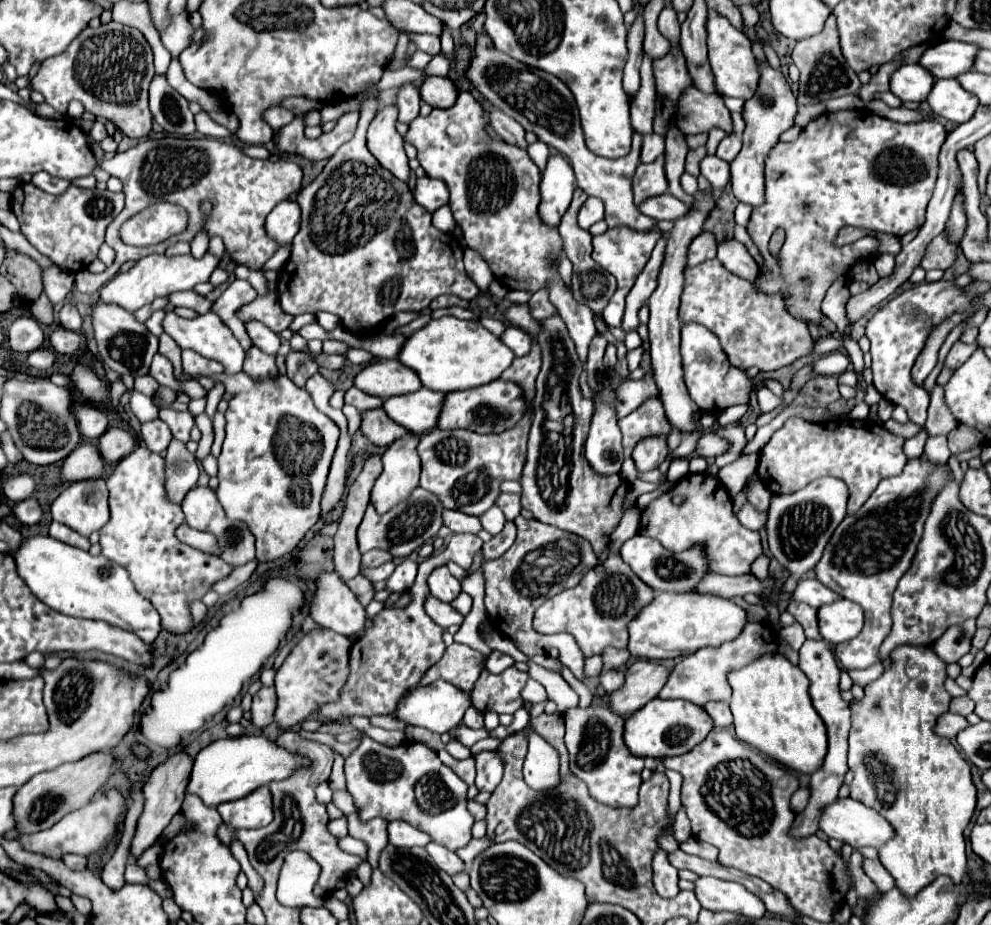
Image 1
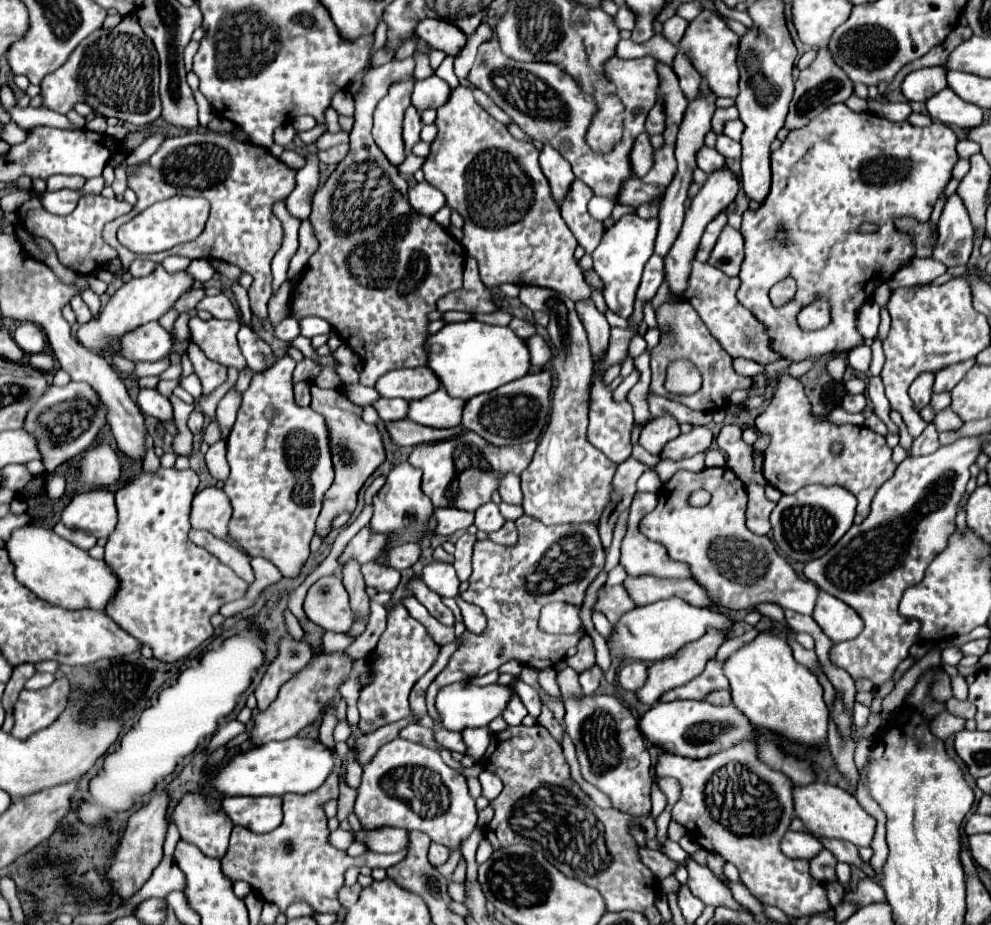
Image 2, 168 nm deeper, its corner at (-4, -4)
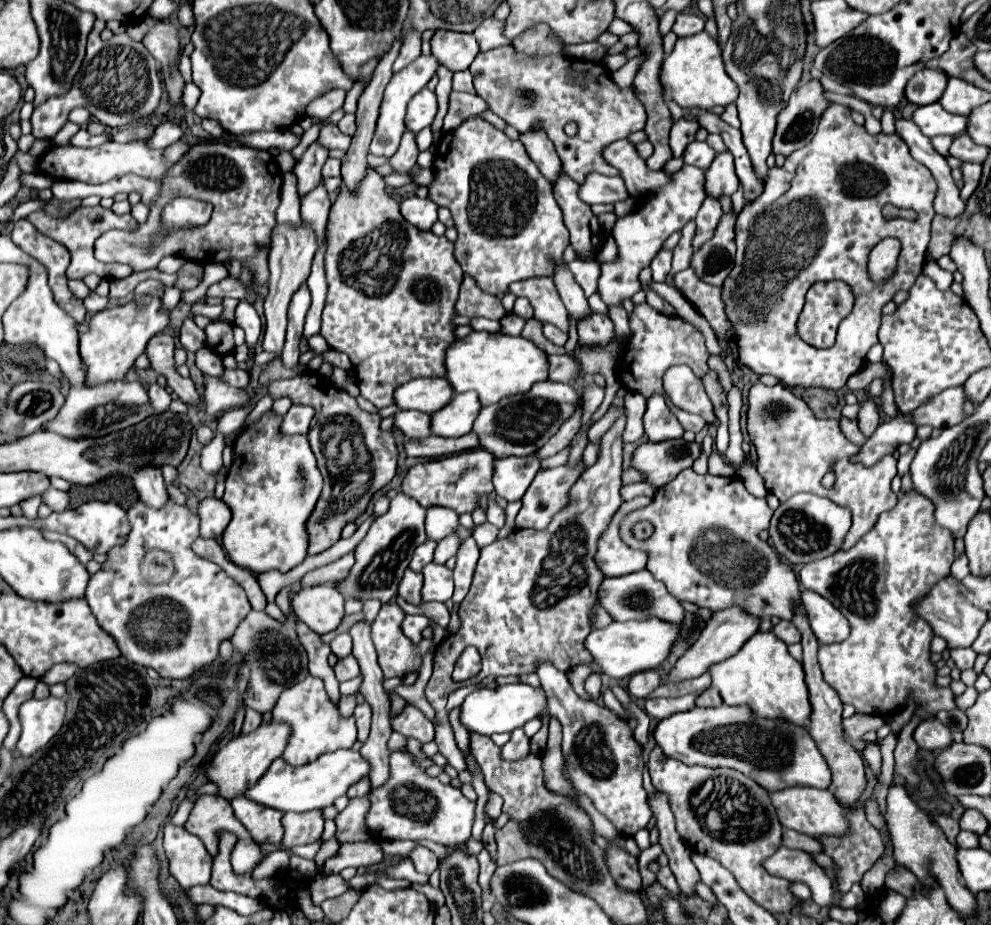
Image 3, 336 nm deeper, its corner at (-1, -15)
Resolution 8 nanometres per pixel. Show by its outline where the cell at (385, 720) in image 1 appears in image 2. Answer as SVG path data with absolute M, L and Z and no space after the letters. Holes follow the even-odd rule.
M351 748L347 753L347 775L346 780L353 789L357 789L357 785L359 785L359 781L361 781L362 777L362 767L355 759L355 751L354 748Z

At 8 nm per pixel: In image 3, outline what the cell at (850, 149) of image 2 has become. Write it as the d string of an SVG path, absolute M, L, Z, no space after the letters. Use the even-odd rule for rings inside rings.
M830 102L820 118L820 126L812 142L806 144L806 148L792 152L782 168L770 168L764 192L756 200L748 202L738 214L738 252L734 268L722 286L722 302L734 328L738 360L754 374L772 374L786 386L818 386L824 390L840 390L848 378L866 364L868 350L878 342L882 306L888 304L896 292L908 290L922 272L926 248L930 242L930 222L934 218L934 192L936 184L930 176L930 170L910 156L906 142L898 134L872 136L864 126L858 126L852 120L848 106ZM884 204L912 208L916 210L918 218L886 220L882 216ZM888 236L898 238L902 244L898 270L896 276L890 278L884 286L874 286L874 282L866 276L866 260L870 250ZM818 280L842 280L850 284L856 296L854 312L842 320L836 344L826 350L812 348L796 332L796 320L802 310L806 290Z

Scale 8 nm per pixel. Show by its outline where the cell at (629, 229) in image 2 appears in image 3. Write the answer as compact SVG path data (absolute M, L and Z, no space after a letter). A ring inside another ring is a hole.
M684 164L678 172L672 174L668 184L642 196L636 210L616 220L612 236L618 244L618 260L602 264L602 276L598 280L598 292L602 294L602 300L606 304L622 304L624 298L632 298L632 294L640 290L640 270L652 262L652 258L658 254L670 234L682 230L690 220L696 218L696 212L706 198L704 182L706 178L702 168Z

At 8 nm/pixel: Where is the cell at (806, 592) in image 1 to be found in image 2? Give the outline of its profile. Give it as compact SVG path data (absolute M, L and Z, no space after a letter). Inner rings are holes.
M727 467L703 469L699 473L681 471L661 487L657 507L641 519L639 529L647 539L665 545L671 559L689 563L693 579L717 597L717 605L731 611L745 611L771 601L783 609L811 615L819 587L799 579L791 565L775 551L769 537L755 535L745 527L745 507L745 487ZM697 489L711 493L711 501L705 507L687 505L687 497Z

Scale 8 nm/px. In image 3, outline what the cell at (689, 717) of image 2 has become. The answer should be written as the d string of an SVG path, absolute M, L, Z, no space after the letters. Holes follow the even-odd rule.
M722 704L718 708L692 708L674 714L658 722L654 738L670 758L684 764L740 770L768 792L790 786L826 788L830 784L828 764L804 726L796 726L784 718L756 718L748 706Z

